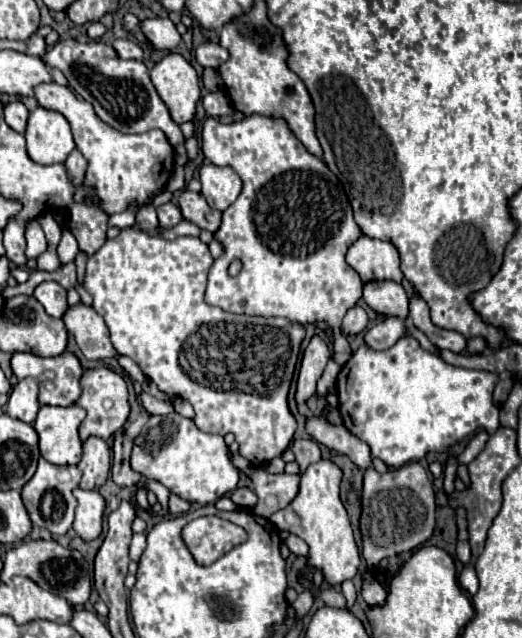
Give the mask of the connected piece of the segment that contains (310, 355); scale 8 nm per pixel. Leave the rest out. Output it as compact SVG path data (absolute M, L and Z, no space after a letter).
M318 335L312 337L308 347L304 349L302 365L300 365L300 373L298 373L298 385L296 385L296 395L294 395L298 405L306 403L306 399L316 393L316 381L320 379L330 357L332 357L332 353L330 353L328 345Z

